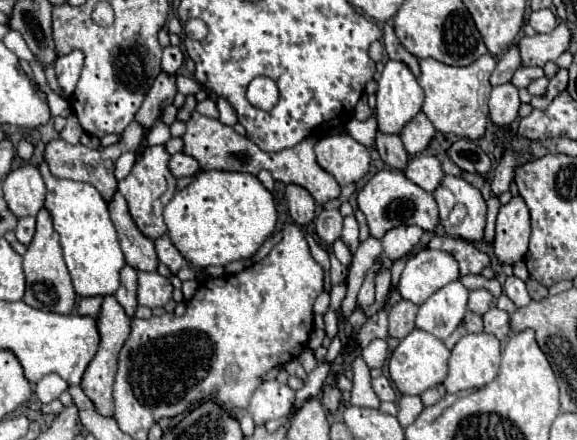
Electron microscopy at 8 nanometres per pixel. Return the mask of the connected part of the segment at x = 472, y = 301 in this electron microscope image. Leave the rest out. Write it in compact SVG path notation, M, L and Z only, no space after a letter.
M480 288L480 290L472 290L472 292L470 292L468 308L470 308L474 314L482 316L486 310L490 310L490 308L494 308L494 306L496 306L496 298L494 298L488 290Z

